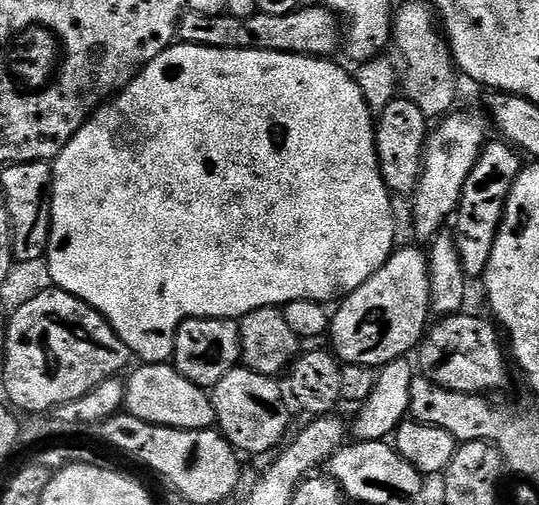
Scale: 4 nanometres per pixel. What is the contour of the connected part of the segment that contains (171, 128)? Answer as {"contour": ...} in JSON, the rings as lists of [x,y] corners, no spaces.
{"contour":[[[175,44],[168,47],[156,60],[148,62],[144,69],[127,84],[123,90],[118,91],[113,98],[105,104],[98,107],[91,114],[90,119],[81,126],[68,140],[57,158],[52,163],[52,185],[50,188],[50,243],[46,249],[44,266],[50,269],[50,278],[57,289],[68,292],[84,304],[91,306],[104,320],[108,320],[110,327],[124,340],[124,344],[130,349],[131,355],[142,364],[151,362],[169,363],[174,356],[174,335],[178,332],[178,326],[184,320],[189,318],[229,318],[231,320],[240,320],[248,312],[256,312],[256,308],[265,306],[277,306],[279,308],[287,306],[290,302],[296,300],[312,300],[323,304],[334,304],[339,300],[346,298],[364,280],[368,280],[374,273],[382,267],[391,254],[396,249],[394,243],[394,206],[390,189],[384,184],[382,173],[378,167],[378,153],[374,143],[375,119],[372,117],[372,111],[365,97],[361,94],[361,89],[355,82],[355,75],[344,67],[337,66],[334,60],[326,56],[311,56],[308,54],[285,54],[275,50],[225,50],[215,46],[191,46],[189,44]]]}

